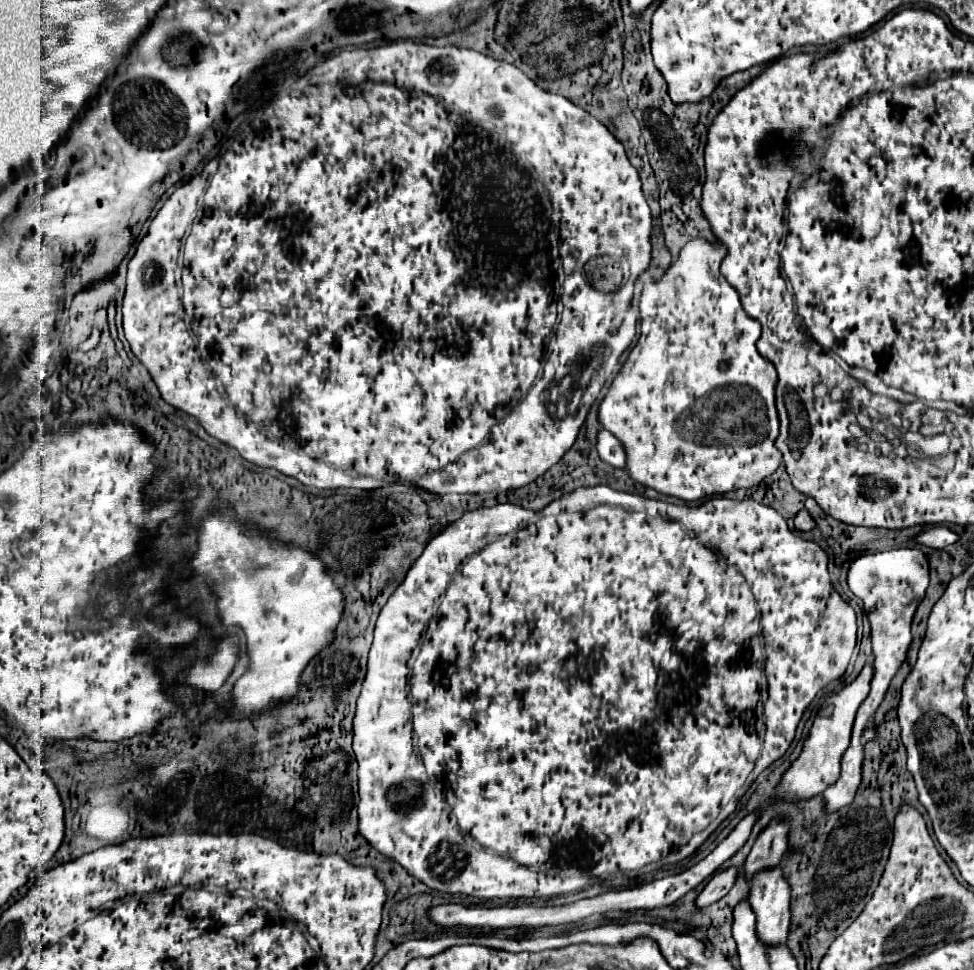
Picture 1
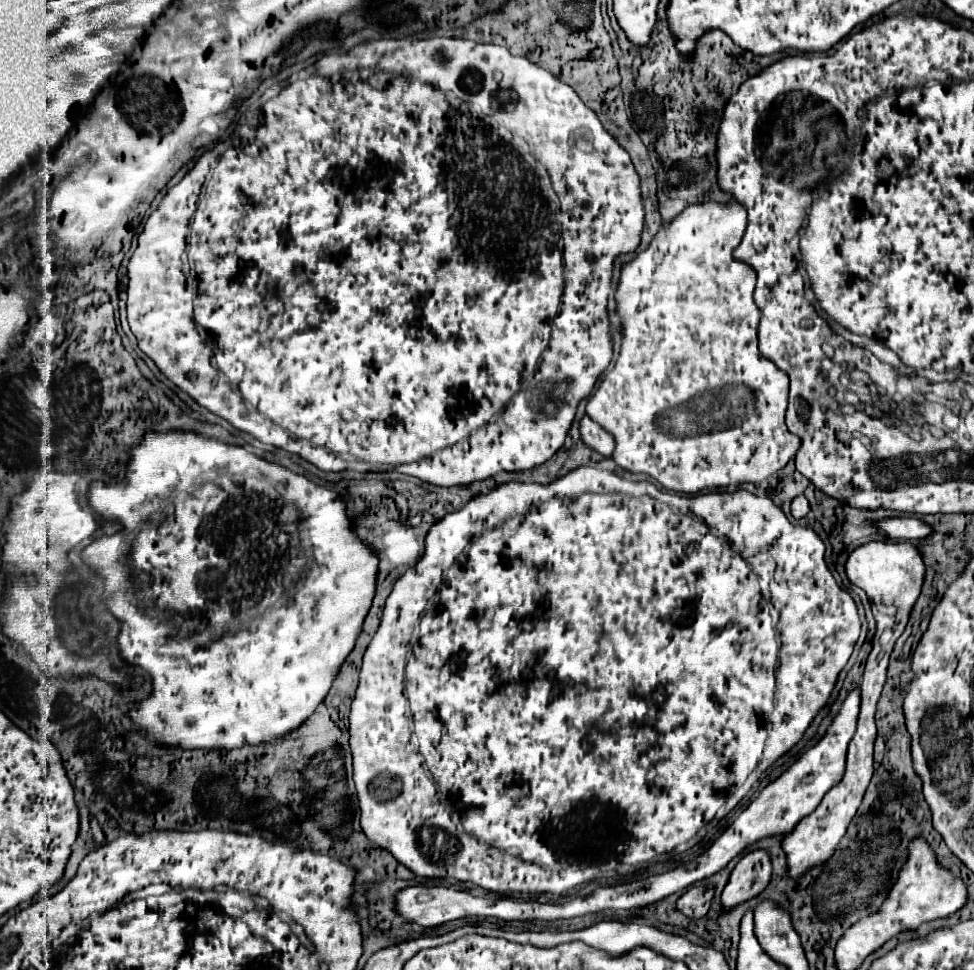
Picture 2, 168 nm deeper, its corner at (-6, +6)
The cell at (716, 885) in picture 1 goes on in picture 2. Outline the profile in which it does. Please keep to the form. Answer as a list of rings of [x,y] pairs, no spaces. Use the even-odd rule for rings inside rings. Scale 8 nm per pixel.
[[[704,884],[704,886],[694,886],[686,894],[678,898],[678,910],[684,912],[690,918],[702,918],[708,914],[710,904],[714,898],[714,884]]]

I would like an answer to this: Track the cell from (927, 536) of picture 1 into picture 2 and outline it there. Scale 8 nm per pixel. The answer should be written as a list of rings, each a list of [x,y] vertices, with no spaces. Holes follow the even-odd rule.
[[[890,518],[890,520],[880,520],[878,528],[888,534],[892,540],[924,540],[930,534],[934,534],[934,528],[922,522],[920,518]]]

